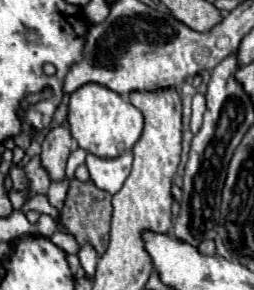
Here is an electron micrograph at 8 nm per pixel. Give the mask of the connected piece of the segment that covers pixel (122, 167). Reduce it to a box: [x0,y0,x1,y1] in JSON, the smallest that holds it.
[86,151,132,195]

